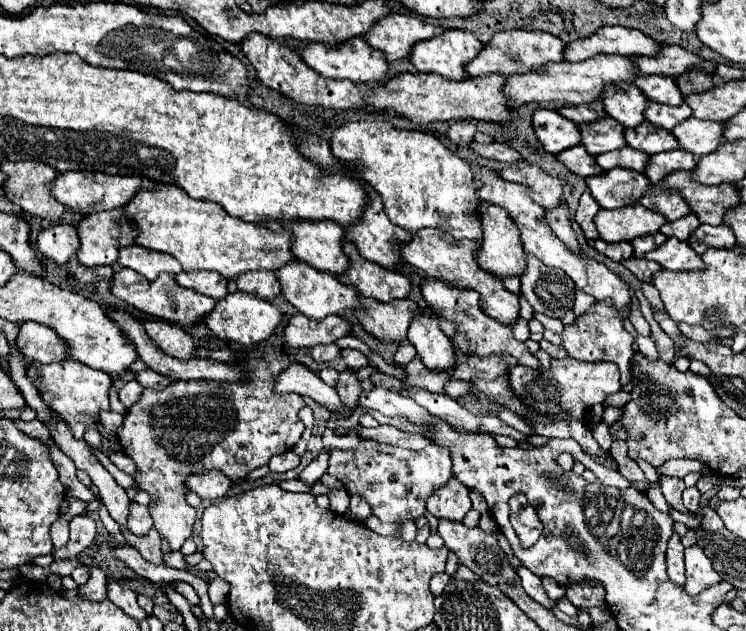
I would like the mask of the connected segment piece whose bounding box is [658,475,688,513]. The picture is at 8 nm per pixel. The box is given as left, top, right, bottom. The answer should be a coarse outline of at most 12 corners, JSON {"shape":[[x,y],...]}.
{"shape":[[664,477],[658,483],[668,505],[688,513],[682,502],[684,481]]}

